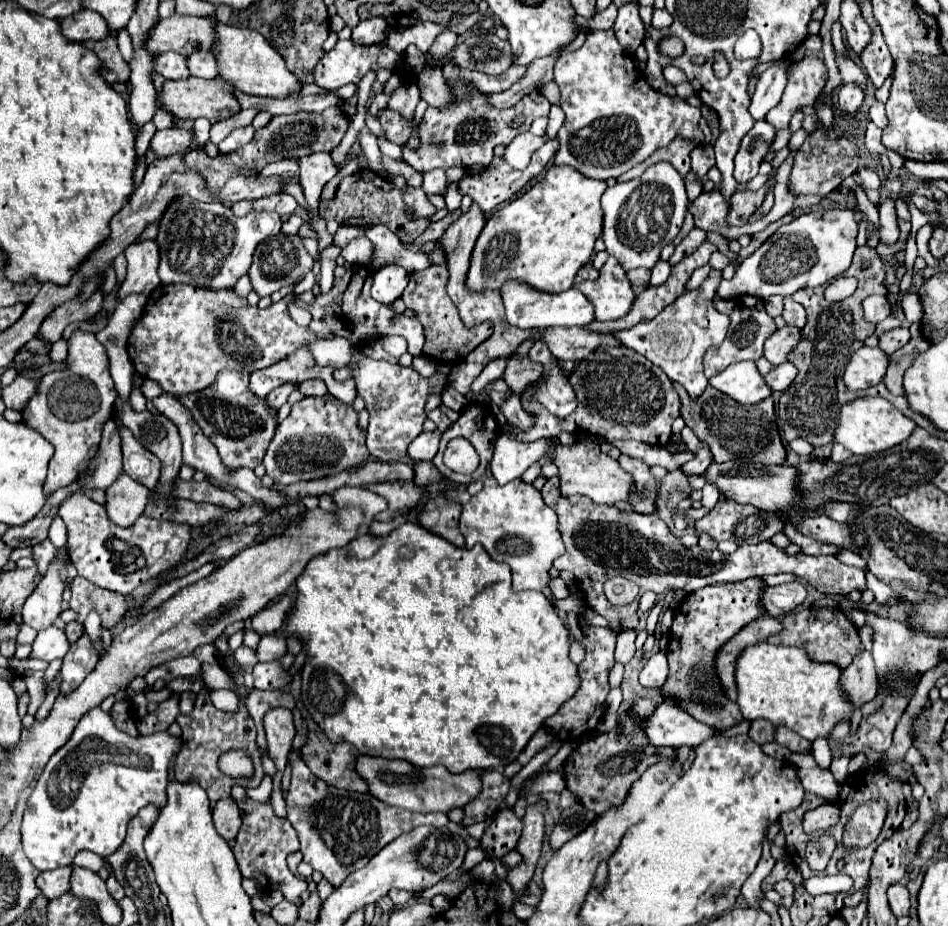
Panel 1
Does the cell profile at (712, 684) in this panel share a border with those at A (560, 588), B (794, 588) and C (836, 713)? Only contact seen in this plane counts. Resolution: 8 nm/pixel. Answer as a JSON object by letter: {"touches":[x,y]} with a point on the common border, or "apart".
{"A":"apart","B":{"touches":[762,601]},"C":{"touches":[739,709]}}

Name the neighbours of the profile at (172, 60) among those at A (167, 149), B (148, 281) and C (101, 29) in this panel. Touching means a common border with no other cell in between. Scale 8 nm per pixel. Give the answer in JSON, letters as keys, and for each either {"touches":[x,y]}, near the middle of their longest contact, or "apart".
{"A":"apart","B":"apart","C":"apart"}

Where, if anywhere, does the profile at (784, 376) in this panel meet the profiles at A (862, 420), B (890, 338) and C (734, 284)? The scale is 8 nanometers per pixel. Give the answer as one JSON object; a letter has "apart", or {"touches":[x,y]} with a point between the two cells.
{"A":"apart","B":"apart","C":"apart"}

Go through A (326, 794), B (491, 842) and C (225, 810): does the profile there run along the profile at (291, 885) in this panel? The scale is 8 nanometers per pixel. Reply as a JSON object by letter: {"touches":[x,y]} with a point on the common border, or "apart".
{"A":{"touches":[296,833]},"B":"apart","C":{"touches":[240,819]}}

